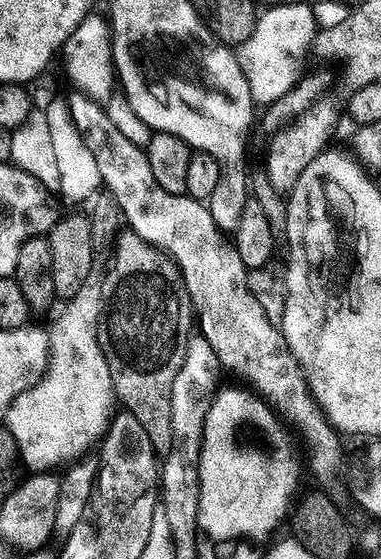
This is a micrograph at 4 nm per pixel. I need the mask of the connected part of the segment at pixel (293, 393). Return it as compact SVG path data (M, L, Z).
M81 92L72 94L68 101L70 119L88 152L92 152L96 168L100 168L102 186L115 197L125 225L130 225L133 233L169 255L178 267L193 309L200 315L200 334L212 346L219 367L227 366L246 376L253 389L274 406L283 419L294 424L295 431L302 432L310 446L310 468L314 478L322 485L319 487L330 488L326 486L337 480L338 469L342 466L339 431L330 425L330 419L314 399L306 373L290 351L281 329L264 316L264 308L260 308L256 296L252 296L246 283L246 266L234 246L218 230L207 203L191 198L187 193L164 192L164 188L156 184L152 168L148 168L145 151L123 136L103 107Z

